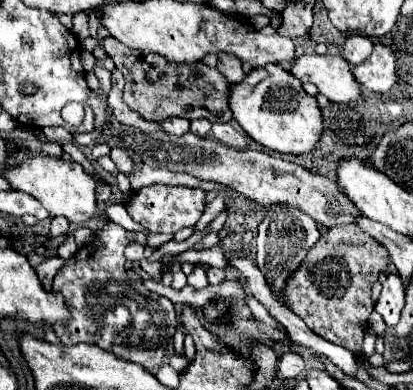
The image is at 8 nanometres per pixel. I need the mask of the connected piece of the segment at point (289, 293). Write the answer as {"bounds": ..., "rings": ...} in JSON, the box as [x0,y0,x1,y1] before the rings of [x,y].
{"bounds":[282,225,390,355],"rings":[[[338,225],[328,229],[326,235],[308,251],[302,265],[288,277],[282,293],[286,297],[286,305],[322,339],[350,349],[354,355],[362,355],[360,345],[368,327],[368,317],[374,311],[374,303],[370,299],[370,289],[378,281],[382,271],[390,269],[388,249],[380,245],[374,237],[364,233],[358,225]]]}

